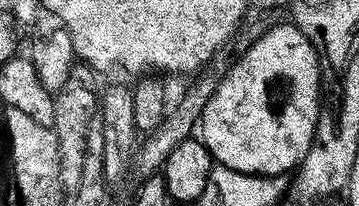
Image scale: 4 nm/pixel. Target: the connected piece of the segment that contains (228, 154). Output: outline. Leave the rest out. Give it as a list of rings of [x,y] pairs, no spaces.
[[[281,21],[276,27],[250,45],[233,62],[225,79],[218,85],[214,97],[206,101],[200,115],[198,135],[213,160],[247,175],[284,177],[295,172],[304,162],[316,132],[322,106],[322,59],[314,44],[291,21]]]

